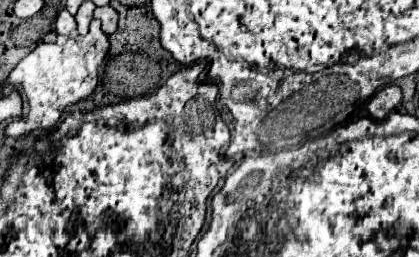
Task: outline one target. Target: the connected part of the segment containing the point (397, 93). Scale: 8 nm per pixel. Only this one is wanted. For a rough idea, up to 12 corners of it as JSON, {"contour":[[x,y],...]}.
{"contour":[[396,85],[378,89],[368,101],[368,113],[384,119],[402,101]]}

